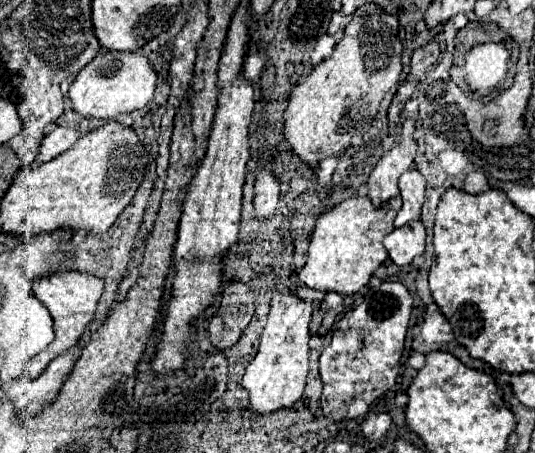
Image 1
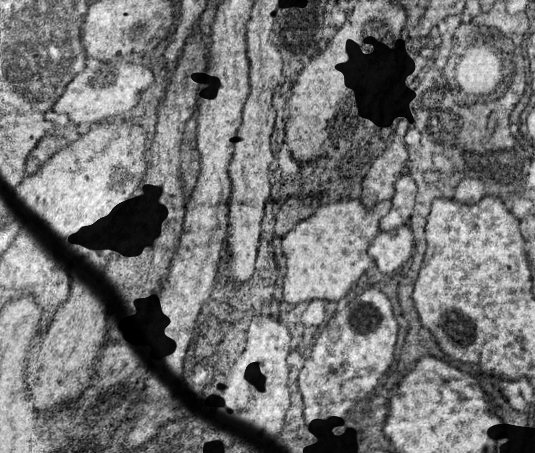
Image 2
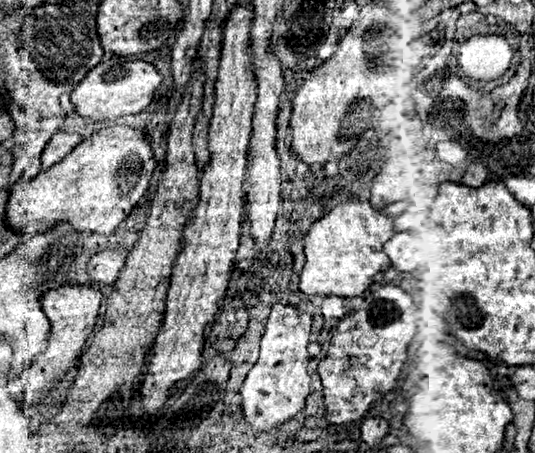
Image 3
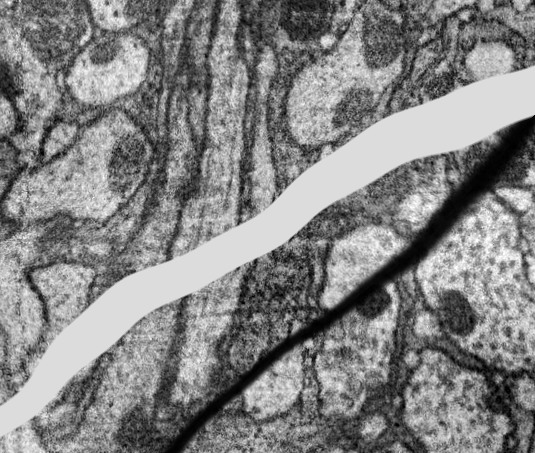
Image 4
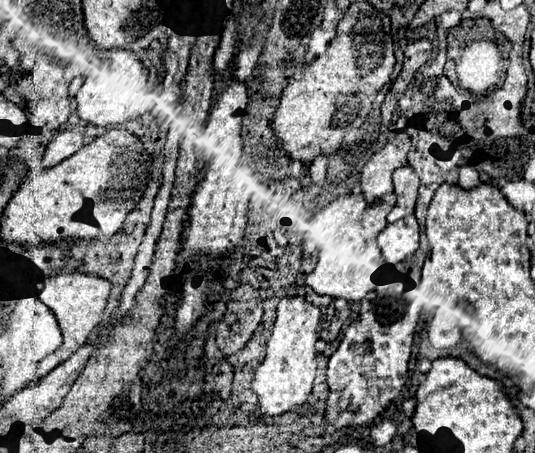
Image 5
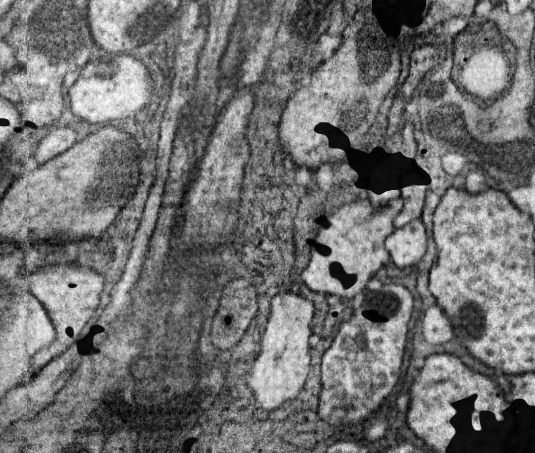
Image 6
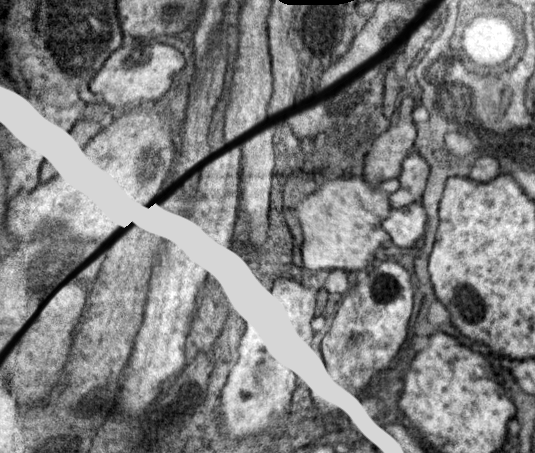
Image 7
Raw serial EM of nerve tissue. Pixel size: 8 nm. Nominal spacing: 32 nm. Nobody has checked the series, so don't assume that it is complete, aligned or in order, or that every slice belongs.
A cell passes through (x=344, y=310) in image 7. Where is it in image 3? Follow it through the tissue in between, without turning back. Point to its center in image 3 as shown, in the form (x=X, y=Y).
(x=365, y=359)

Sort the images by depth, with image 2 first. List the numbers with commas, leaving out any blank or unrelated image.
2, 7, 3, 4, 1, 5, 6

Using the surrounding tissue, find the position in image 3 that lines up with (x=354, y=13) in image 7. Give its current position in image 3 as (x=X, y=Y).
(x=339, y=16)

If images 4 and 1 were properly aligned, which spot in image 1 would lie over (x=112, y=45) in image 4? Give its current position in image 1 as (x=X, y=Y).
(x=119, y=62)

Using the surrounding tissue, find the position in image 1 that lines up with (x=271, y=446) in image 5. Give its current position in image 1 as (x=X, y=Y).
(x=264, y=441)

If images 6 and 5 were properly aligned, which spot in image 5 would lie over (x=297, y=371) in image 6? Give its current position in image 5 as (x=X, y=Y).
(x=304, y=376)

